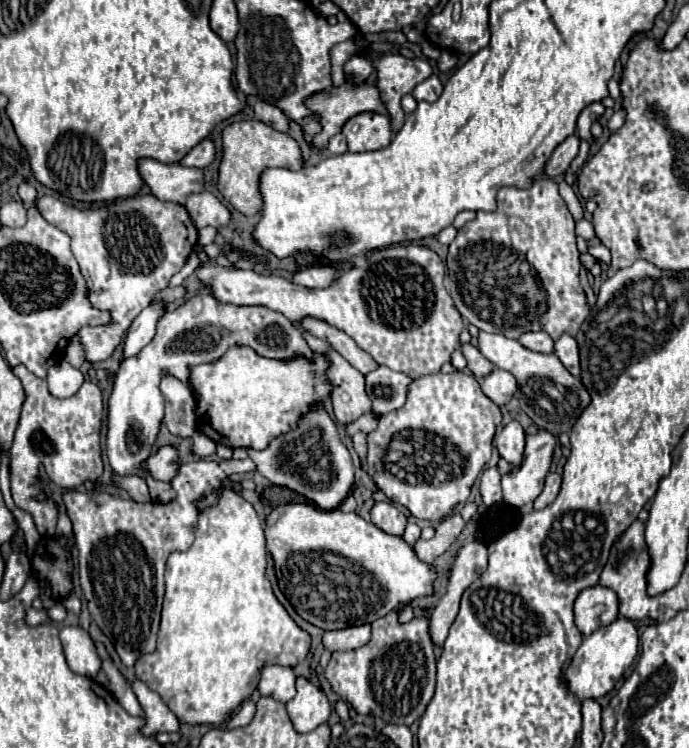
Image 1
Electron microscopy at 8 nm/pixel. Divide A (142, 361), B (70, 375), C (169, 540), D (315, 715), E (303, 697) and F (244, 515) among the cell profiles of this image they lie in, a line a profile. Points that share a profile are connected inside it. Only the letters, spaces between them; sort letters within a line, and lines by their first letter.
A
B
C
D E
F

